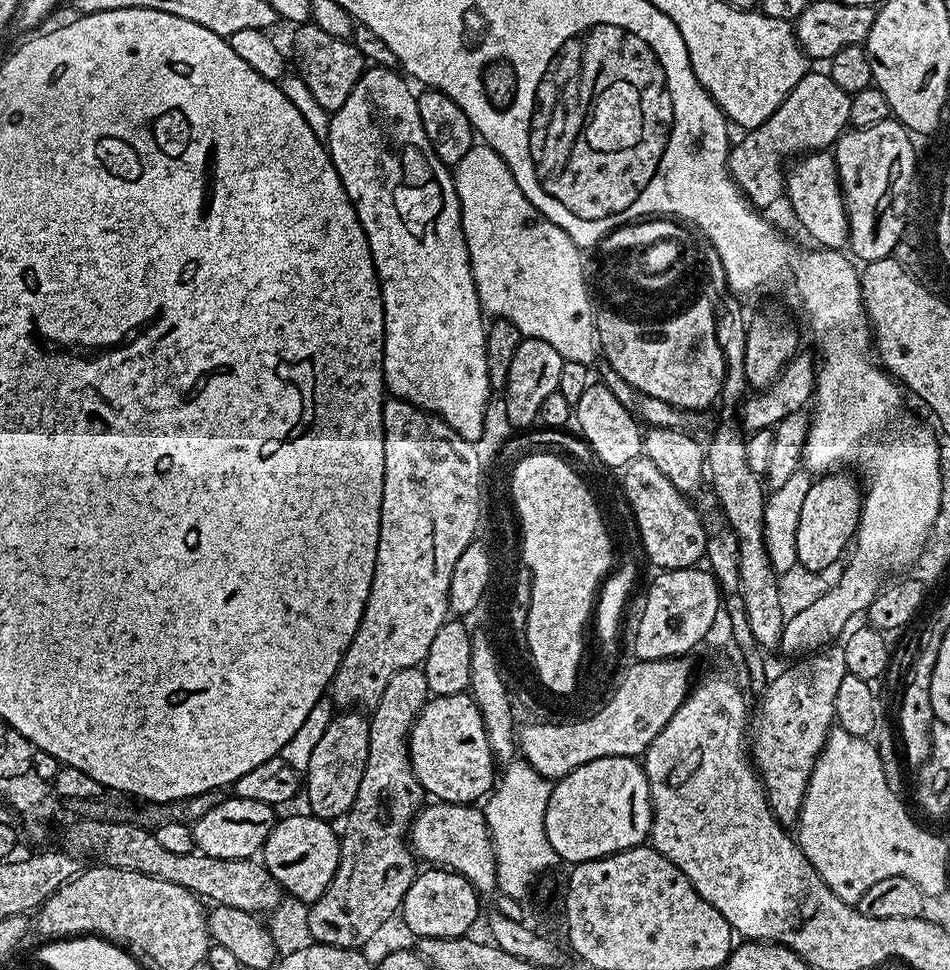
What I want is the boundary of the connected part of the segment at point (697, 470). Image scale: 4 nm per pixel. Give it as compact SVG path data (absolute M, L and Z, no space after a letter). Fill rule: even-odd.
M649 427L642 436L642 450L645 457L654 462L660 473L669 478L670 482L684 496L695 502L694 507L701 515L707 533L724 530L726 521L719 513L717 494L706 485L706 450L687 431L683 429ZM712 515L716 516L712 516Z

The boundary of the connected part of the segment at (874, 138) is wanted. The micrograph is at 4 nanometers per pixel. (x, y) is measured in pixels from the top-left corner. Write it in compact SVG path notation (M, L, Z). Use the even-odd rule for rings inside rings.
M888 117L868 128L847 129L834 145L832 153L836 157L836 171L847 210L848 248L861 263L889 259L895 246L905 237L908 202L916 172L916 150L910 139L911 133L899 120Z

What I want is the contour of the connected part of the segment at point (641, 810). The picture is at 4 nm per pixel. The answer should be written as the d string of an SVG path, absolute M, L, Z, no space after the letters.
M603 756L594 762L586 762L569 772L567 776L561 776L552 784L550 802L546 806L546 838L550 838L550 846L556 851L561 861L569 860L569 865L575 866L587 860L597 860L603 856L612 856L615 852L625 852L628 848L639 848L649 839L652 830L652 799L650 798L650 786L644 773L641 761L630 756Z

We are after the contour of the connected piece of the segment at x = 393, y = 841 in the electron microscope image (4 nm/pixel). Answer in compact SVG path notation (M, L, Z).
M423 667L398 670L390 682L386 682L386 690L382 690L382 698L378 698L376 707L371 709L369 719L369 754L366 759L366 770L359 783L357 797L343 821L344 832L340 836L340 861L338 870L330 882L330 886L310 905L309 934L318 944L329 944L339 948L363 949L384 928L384 923L399 913L404 903L406 890L416 881L418 875L417 857L410 843L412 821L416 819L426 800L424 788L414 774L412 759L408 753L408 735L424 705L428 703L430 693Z

